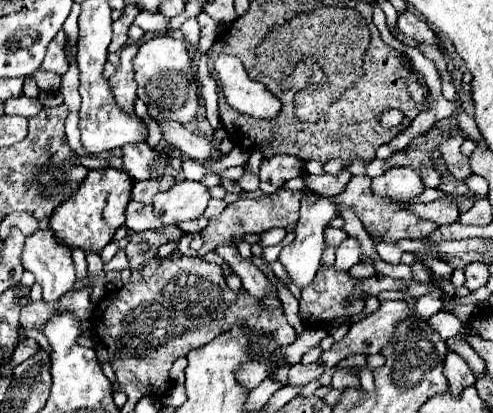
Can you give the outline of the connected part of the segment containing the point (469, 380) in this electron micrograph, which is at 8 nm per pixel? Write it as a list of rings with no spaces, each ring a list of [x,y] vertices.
[[[448,354],[444,360],[444,376],[448,378],[448,386],[452,388],[452,392],[460,392],[460,388],[464,388],[464,384],[474,384],[476,376],[470,370],[468,362],[464,358],[460,358],[458,354]]]

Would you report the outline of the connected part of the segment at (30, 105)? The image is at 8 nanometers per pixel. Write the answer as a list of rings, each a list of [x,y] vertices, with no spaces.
[[[18,96],[12,100],[4,102],[4,114],[20,114],[24,118],[34,116],[38,110],[42,108],[38,98],[26,98],[26,96]]]

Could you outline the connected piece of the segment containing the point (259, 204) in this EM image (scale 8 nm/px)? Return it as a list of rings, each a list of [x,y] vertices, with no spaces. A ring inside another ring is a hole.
[[[278,190],[276,194],[272,196],[264,196],[264,198],[258,198],[258,200],[250,200],[250,198],[240,198],[236,200],[234,204],[228,204],[226,210],[222,214],[218,214],[216,218],[212,218],[208,222],[208,226],[200,232],[200,238],[202,238],[202,248],[200,250],[192,250],[190,248],[190,242],[194,240],[194,234],[184,234],[180,238],[180,252],[186,254],[186,256],[204,256],[206,252],[214,250],[218,244],[222,242],[232,242],[234,236],[240,236],[240,234],[254,234],[254,232],[266,232],[270,228],[288,228],[288,226],[294,226],[296,220],[298,220],[298,208],[300,208],[300,198],[304,196],[306,192],[296,192],[296,190]]]

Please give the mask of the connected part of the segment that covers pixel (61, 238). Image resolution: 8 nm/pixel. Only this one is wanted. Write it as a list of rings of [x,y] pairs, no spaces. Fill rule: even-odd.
[[[114,168],[88,172],[88,180],[84,180],[76,196],[72,196],[68,204],[62,204],[56,214],[52,214],[50,228],[54,238],[70,250],[80,248],[84,252],[100,254],[102,248],[114,238],[116,228],[124,224],[124,210],[130,202],[130,192],[132,180],[126,172],[118,172]]]

